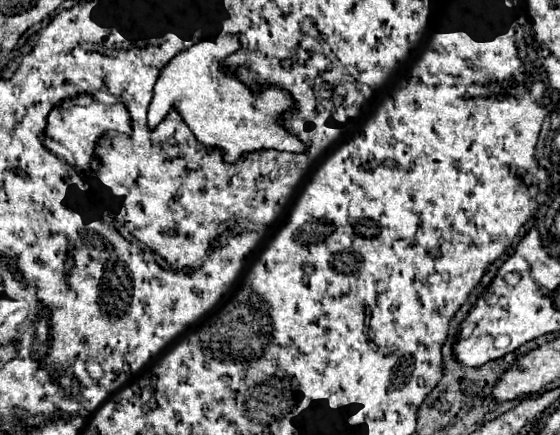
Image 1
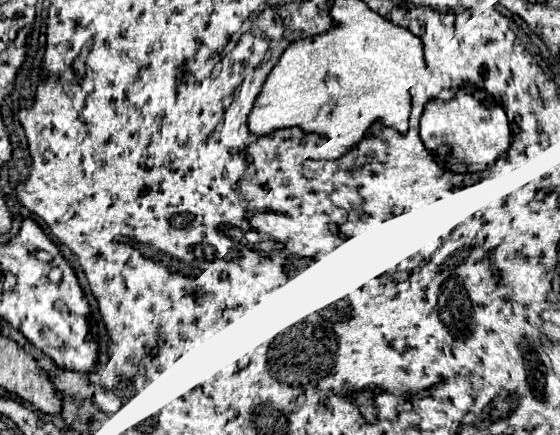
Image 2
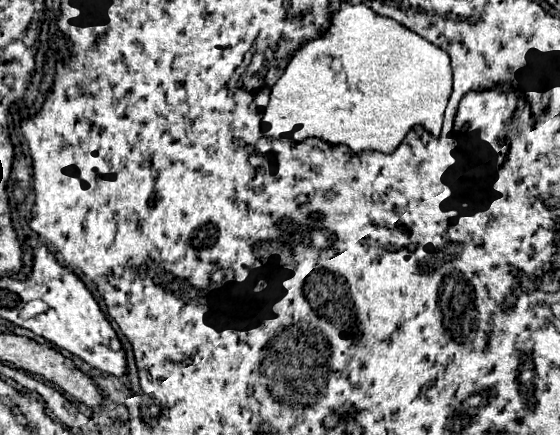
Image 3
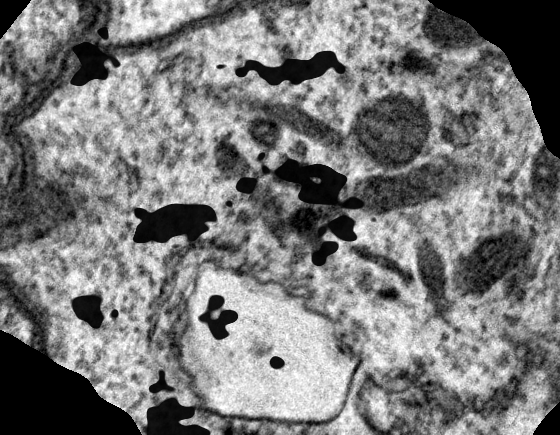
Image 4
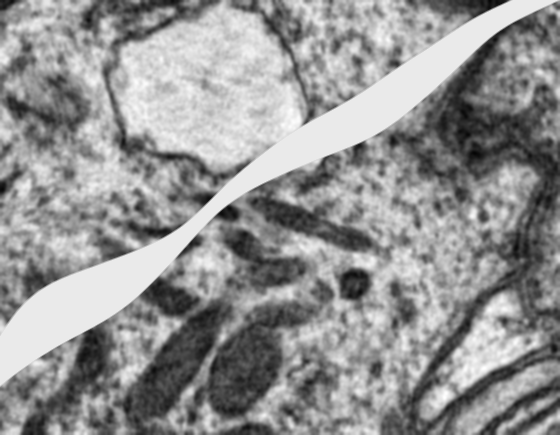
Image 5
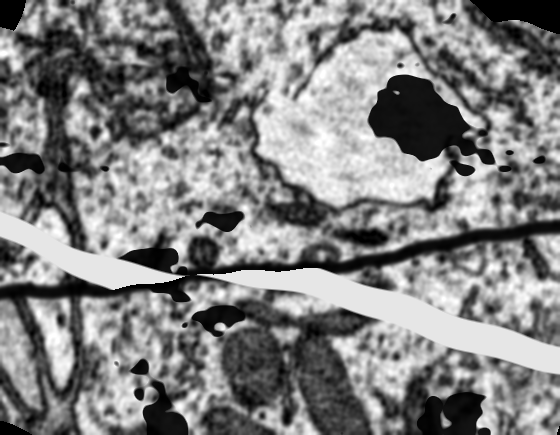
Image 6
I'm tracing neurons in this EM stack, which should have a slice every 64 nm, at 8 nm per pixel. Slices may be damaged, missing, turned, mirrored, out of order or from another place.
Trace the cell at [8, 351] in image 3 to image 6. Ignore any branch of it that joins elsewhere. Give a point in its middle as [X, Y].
[1, 322]

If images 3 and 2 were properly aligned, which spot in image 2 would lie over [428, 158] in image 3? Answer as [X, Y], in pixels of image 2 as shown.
[395, 164]

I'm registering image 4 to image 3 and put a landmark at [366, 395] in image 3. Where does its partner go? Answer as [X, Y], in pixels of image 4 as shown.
[457, 155]

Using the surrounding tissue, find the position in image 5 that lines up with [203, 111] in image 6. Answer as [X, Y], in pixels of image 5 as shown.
[386, 156]

